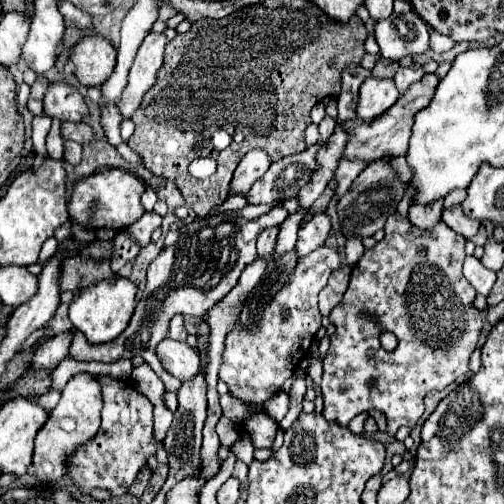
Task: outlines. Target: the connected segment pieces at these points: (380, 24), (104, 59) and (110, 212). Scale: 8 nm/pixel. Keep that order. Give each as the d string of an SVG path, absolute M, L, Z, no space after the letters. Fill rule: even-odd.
M413 10L377 20L375 40L381 48L381 56L387 60L415 56L429 48L427 24Z
M101 34L81 38L71 54L75 76L83 86L101 86L115 68L115 46Z
M121 168L101 170L101 172L91 174L91 176L87 176L75 184L73 196L69 202L69 216L75 218L77 222L89 226L89 228L95 228L95 230L101 226L115 226L115 228L129 226L145 214L145 210L139 202L143 190L145 190L143 180L137 178L135 174L127 172L127 170L121 170ZM93 204L97 204L97 212L93 212L93 216L91 216L89 208Z

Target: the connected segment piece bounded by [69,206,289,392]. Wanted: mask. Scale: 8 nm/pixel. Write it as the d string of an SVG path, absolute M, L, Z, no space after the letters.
M275 206L255 220L245 220L235 212L223 212L213 218L193 220L191 224L187 224L187 232L181 234L177 244L163 248L157 258L149 264L147 286L125 332L121 332L121 336L117 336L109 344L89 344L85 336L81 336L81 332L75 332L69 356L81 362L117 362L121 358L141 356L151 366L151 370L163 380L165 388L169 392L177 392L181 382L169 372L165 372L155 354L157 342L161 342L169 332L171 318L175 314L189 314L195 318L205 316L209 308L213 308L227 292L233 290L245 266L249 266L257 258L257 236L267 226L281 224L287 216L289 212L283 206Z

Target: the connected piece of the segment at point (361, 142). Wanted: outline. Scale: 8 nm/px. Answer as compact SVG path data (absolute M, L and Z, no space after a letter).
M425 74L419 82L411 84L407 88L407 92L381 116L377 116L371 122L345 122L345 130L349 132L349 142L345 148L345 158L359 158L365 162L373 162L379 158L395 158L407 152L409 146L409 136L411 136L411 126L413 126L413 118L419 110L425 108L425 104L431 102L435 88L439 84L437 74Z

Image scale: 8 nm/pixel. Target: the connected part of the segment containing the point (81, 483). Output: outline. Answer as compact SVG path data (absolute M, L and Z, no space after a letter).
M97 376L103 388L103 414L99 434L81 448L69 460L67 474L75 484L89 494L91 488L111 490L113 496L123 496L139 470L151 454L155 454L159 442L153 440L153 404L135 390L131 382Z

